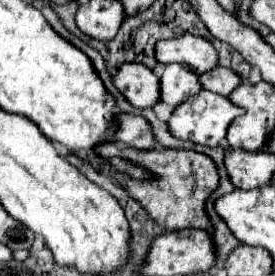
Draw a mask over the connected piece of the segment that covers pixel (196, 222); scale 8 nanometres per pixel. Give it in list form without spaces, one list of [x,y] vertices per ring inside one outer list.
[[[107,142],[97,148],[97,152],[105,158],[109,156],[121,156],[125,160],[131,160],[145,170],[159,176],[159,180],[125,180],[121,186],[127,188],[127,192],[141,202],[141,206],[149,212],[149,216],[167,230],[181,230],[181,228],[201,228],[211,230],[213,222],[205,210],[205,204],[209,196],[217,190],[219,184],[219,172],[213,164],[213,158],[207,154],[199,154],[193,150],[171,150],[171,148],[157,148],[157,150],[135,150],[117,142]]]

